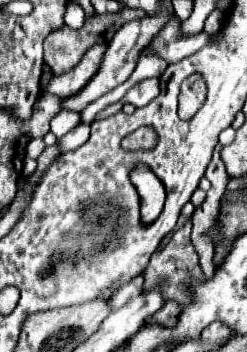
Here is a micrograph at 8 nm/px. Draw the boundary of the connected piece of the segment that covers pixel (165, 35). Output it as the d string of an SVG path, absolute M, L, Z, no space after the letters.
M171 17L171 21L149 43L149 47L153 47L155 53L163 57L167 63L177 63L183 57L193 55L195 51L205 47L211 39L211 35L207 35L205 31L193 37L179 37L179 29L181 29L181 23L175 17Z

